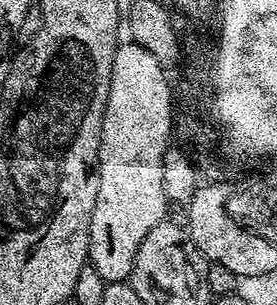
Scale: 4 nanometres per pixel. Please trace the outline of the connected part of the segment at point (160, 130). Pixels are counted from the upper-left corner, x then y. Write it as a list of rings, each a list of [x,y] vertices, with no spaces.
[[[125,40],[118,45],[115,52],[115,60],[111,64],[111,88],[107,96],[107,104],[105,105],[105,115],[103,116],[103,124],[101,125],[101,147],[99,148],[99,162],[97,163],[97,195],[95,196],[95,212],[91,212],[91,228],[89,229],[89,260],[88,265],[95,268],[95,272],[99,272],[99,276],[103,276],[106,284],[111,282],[126,281],[133,273],[133,265],[135,264],[135,256],[139,252],[139,248],[143,244],[143,240],[147,236],[147,232],[151,232],[151,228],[155,228],[160,222],[166,221],[167,205],[162,201],[165,192],[161,184],[161,151],[165,145],[166,130],[169,127],[169,96],[166,93],[166,86],[161,72],[157,68],[157,63],[153,62],[153,58],[145,51],[138,42]]]

